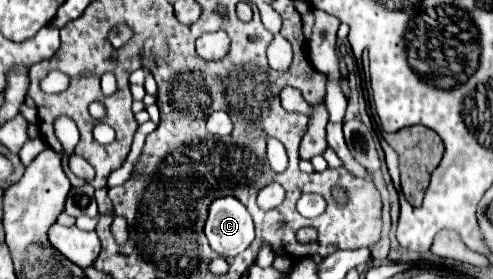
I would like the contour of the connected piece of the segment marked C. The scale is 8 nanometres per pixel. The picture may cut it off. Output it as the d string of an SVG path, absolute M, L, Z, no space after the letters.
M233 196L227 198L219 198L209 206L209 218L205 222L205 236L209 238L209 246L223 258L233 258L237 254L241 254L255 238L253 232L253 220L249 210Z

